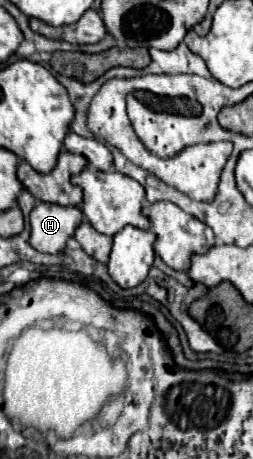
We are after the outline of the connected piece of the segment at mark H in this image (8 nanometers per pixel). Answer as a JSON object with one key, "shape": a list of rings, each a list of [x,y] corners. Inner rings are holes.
{"shape":[[[38,203],[30,213],[30,245],[42,253],[60,253],[80,223],[80,207]]]}

